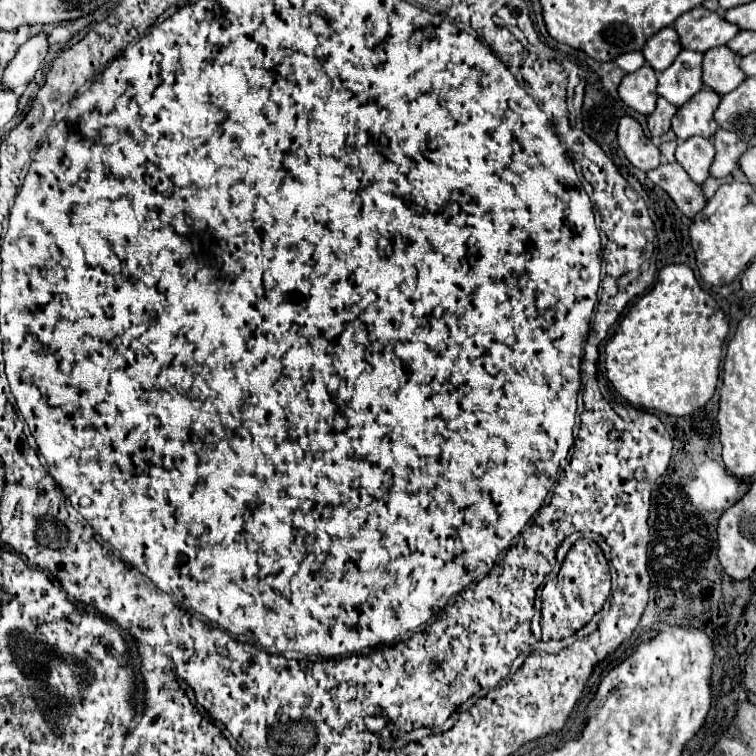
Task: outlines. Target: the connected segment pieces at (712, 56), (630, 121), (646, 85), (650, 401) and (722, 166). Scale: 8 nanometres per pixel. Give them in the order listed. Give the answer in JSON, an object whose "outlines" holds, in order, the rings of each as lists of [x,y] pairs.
{"outlines":[[[[728,46],[712,48],[704,54],[704,74],[702,80],[708,88],[718,92],[720,96],[732,92],[746,80],[746,74],[738,68],[740,58]]],[[[622,116],[618,124],[618,144],[624,150],[626,158],[644,172],[650,172],[660,166],[660,150],[644,134],[640,122],[632,116]]],[[[646,64],[640,70],[622,78],[618,94],[626,102],[626,106],[648,116],[650,112],[654,112],[654,104],[658,100],[656,84],[658,84],[656,72]]],[[[668,264],[654,288],[638,298],[606,344],[606,374],[632,406],[686,416],[716,392],[728,322],[716,300],[706,294],[692,268]]],[[[718,128],[718,132],[714,134],[714,146],[716,146],[716,160],[710,168],[710,174],[714,178],[726,178],[732,172],[736,172],[742,152],[748,150],[746,142],[734,136],[734,132],[726,132],[722,128]]]]}

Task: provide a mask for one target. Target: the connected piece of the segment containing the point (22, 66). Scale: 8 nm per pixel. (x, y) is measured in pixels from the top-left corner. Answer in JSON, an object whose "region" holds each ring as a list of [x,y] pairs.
{"region":[[[40,32],[32,38],[28,38],[16,52],[16,56],[10,60],[10,64],[4,70],[2,86],[8,90],[22,90],[26,84],[34,78],[36,70],[44,62],[46,54],[50,50],[48,34]]]}

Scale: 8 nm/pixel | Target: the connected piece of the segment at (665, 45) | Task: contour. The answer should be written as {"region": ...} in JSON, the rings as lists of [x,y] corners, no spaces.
{"region":[[[666,26],[648,40],[648,44],[644,46],[642,52],[644,52],[646,62],[654,70],[662,72],[662,70],[666,70],[666,66],[670,66],[674,62],[674,58],[678,56],[680,50],[682,50],[682,46],[678,44],[676,30],[672,26]]]}

